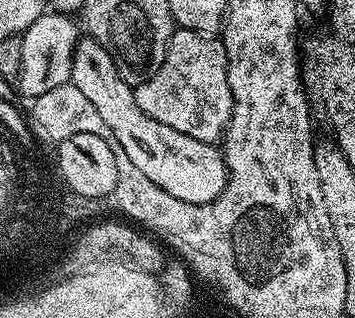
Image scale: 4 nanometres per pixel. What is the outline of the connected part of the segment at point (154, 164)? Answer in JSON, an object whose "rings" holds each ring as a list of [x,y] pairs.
{"rings":[[[82,36],[72,56],[72,72],[70,82],[84,97],[91,102],[100,117],[107,121],[112,136],[124,147],[124,152],[156,188],[164,188],[168,196],[176,196],[176,200],[184,200],[184,204],[208,204],[220,196],[226,187],[226,159],[222,151],[213,142],[196,140],[192,136],[184,136],[184,132],[176,132],[176,128],[168,128],[168,124],[160,124],[160,120],[152,120],[136,104],[134,87],[120,80],[120,72],[116,72],[116,64],[112,56],[94,37]]]}

